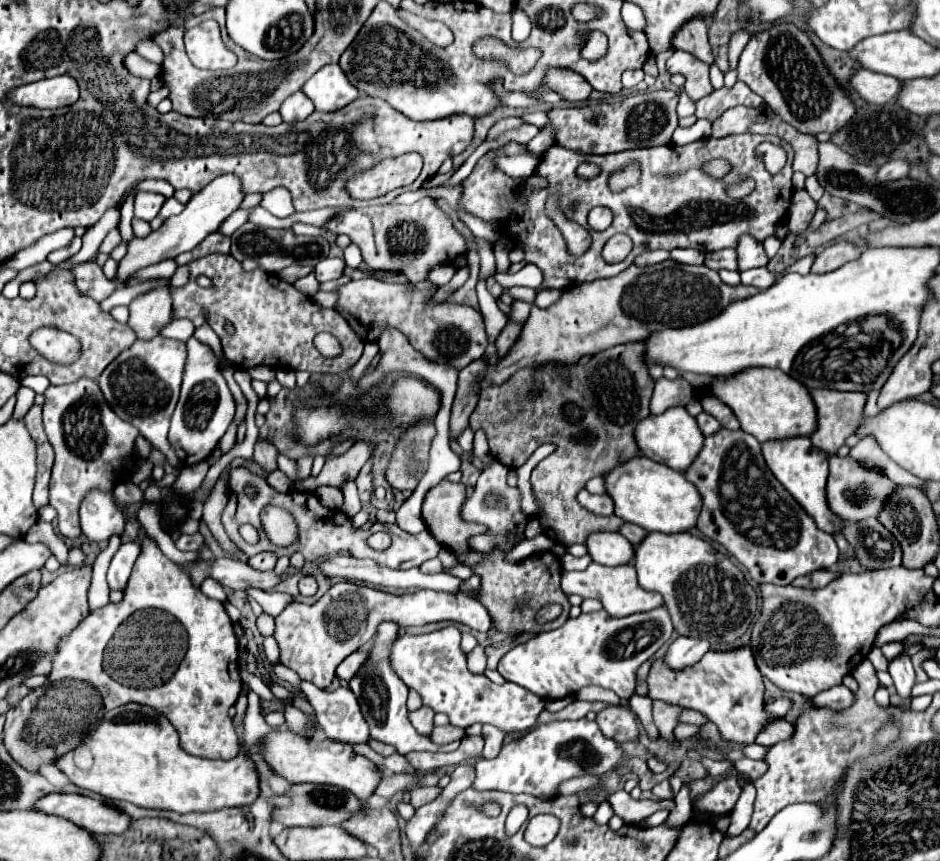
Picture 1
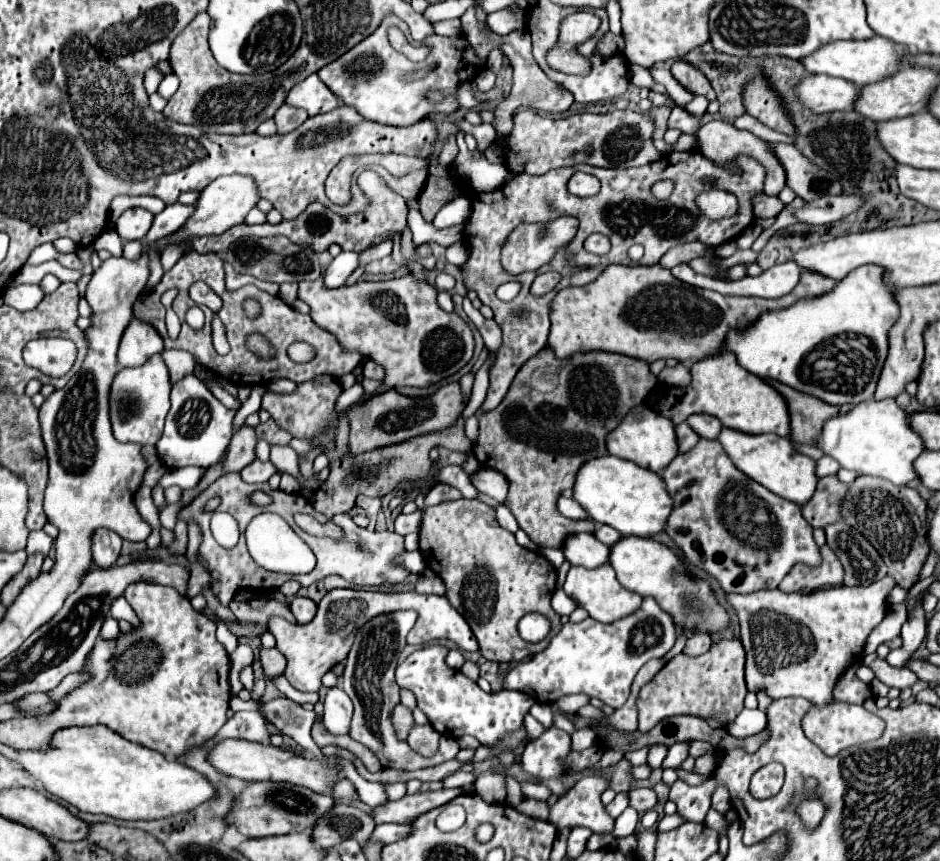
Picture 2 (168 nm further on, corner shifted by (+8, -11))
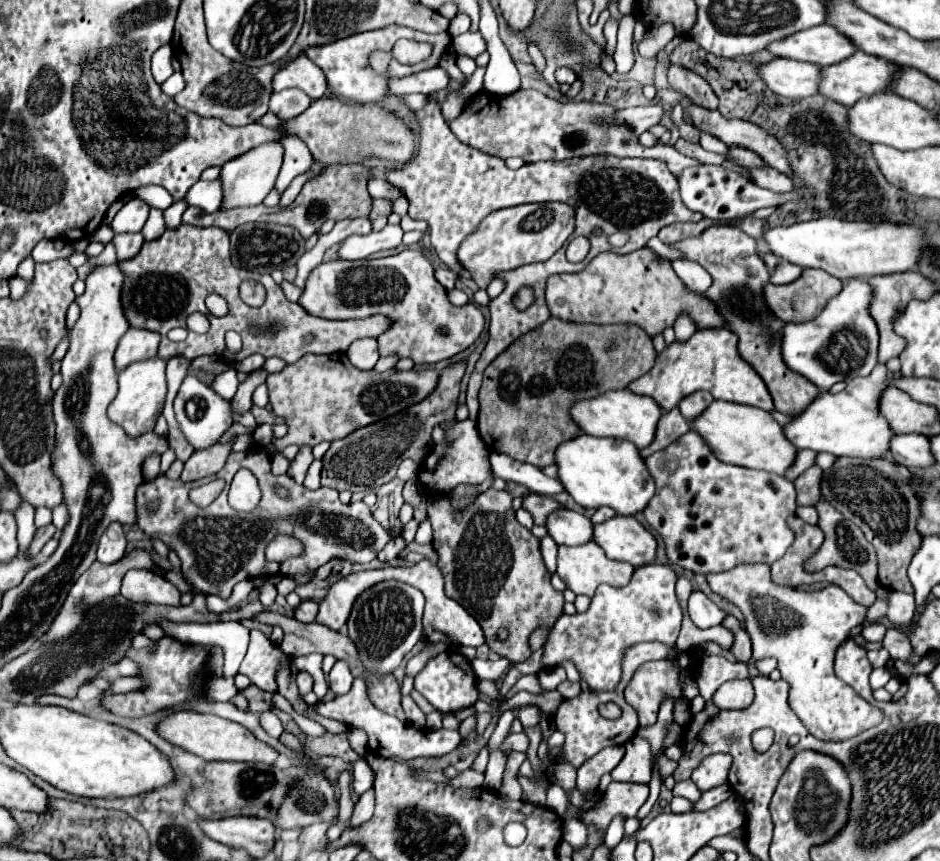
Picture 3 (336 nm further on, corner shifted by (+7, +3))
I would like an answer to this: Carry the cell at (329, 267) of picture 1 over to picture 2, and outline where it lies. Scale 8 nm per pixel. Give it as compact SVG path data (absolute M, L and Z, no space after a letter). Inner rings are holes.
M342 252L334 258L334 262L324 270L322 280L326 288L340 288L346 278L356 270L358 254L356 252Z

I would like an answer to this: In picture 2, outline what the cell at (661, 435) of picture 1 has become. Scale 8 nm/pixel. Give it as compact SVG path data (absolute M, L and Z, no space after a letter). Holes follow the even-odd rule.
M640 404L628 412L628 416L614 432L610 432L608 452L622 460L630 460L642 468L648 468L652 472L662 472L674 460L674 456L678 456L678 438L674 434L674 424L656 410L644 408Z

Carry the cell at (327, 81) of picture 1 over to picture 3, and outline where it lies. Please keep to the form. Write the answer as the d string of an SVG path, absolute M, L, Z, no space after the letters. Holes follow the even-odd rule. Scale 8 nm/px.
M301 54L273 76L273 92L281 92L285 88L299 88L309 98L319 100L327 90L327 80L321 68Z

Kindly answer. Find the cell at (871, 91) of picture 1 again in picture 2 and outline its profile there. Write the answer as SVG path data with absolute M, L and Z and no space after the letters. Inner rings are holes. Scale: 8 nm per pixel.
M814 74L798 84L798 98L804 102L804 106L818 114L852 110L854 102L858 102L858 94L860 86L854 86L854 82L826 74Z

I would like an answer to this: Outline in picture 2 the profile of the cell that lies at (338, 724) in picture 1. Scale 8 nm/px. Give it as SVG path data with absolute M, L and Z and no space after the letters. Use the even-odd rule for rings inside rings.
M330 688L324 698L322 724L332 736L346 736L352 720L352 700L342 688Z

